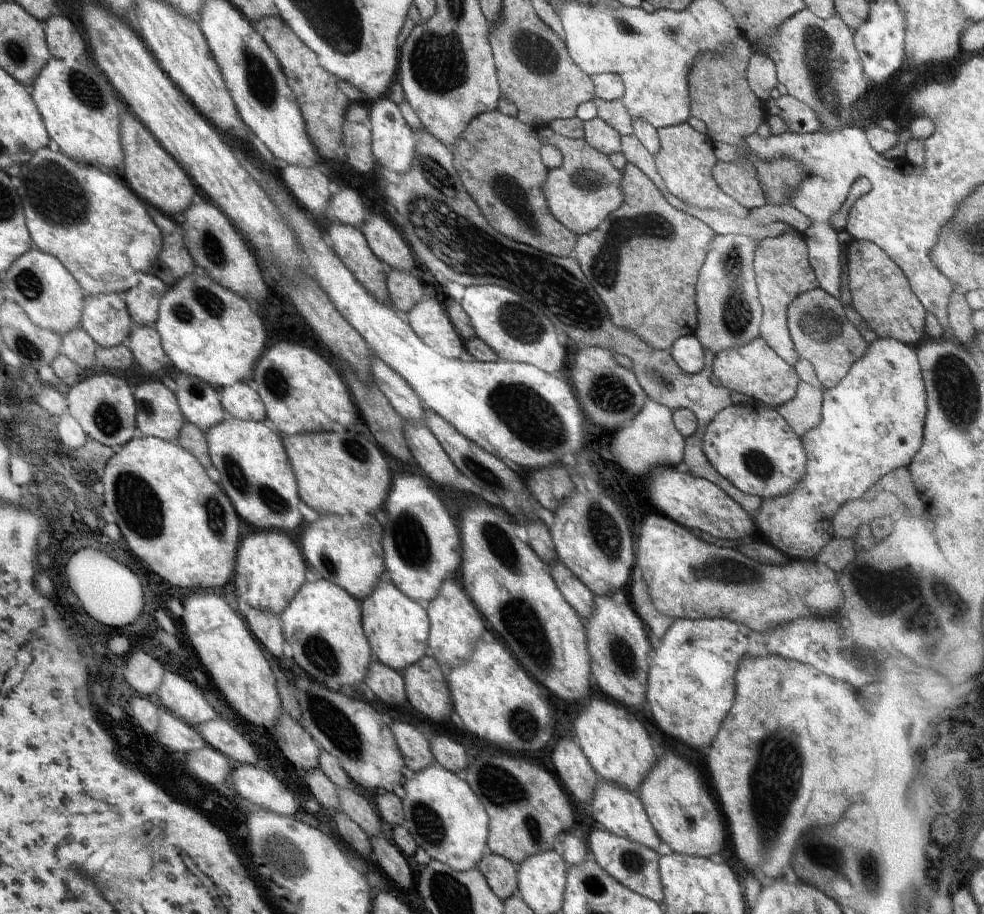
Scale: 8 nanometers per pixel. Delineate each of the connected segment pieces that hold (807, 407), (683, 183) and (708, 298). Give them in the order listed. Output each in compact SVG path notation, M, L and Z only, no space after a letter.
M802 380L798 382L796 394L790 402L778 406L778 414L802 437L808 430L822 422L821 406L823 391Z
M687 122L658 129L657 134L660 140L660 152L653 156L653 159L660 178L664 180L666 190L672 196L700 210L715 210L723 215L737 217L747 216L749 210L738 204L731 196L724 194L712 177L712 168L717 158L707 134L702 134L698 126L690 126Z
M715 234L710 242L710 250L706 254L696 284L698 322L693 335L712 354L746 346L746 342L752 342L760 334L763 308L758 300L754 268L758 242L760 240L754 240L746 234Z

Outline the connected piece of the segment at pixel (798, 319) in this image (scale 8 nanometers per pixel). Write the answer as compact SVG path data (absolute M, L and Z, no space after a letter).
M822 288L798 295L794 302L790 302L786 316L788 330L799 358L810 362L816 378L822 382L825 389L836 386L869 349L868 342L848 322L841 301Z

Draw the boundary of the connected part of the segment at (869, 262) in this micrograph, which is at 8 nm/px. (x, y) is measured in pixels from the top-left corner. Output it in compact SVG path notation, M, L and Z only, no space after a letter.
M852 239L846 248L848 258L848 289L851 306L856 310L877 337L899 340L915 347L926 338L926 310L910 288L906 275L876 244Z

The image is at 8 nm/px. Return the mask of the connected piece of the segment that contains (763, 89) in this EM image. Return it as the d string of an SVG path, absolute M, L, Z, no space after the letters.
M752 53L747 66L747 79L756 98L768 102L770 91L778 84L775 64L766 56Z

